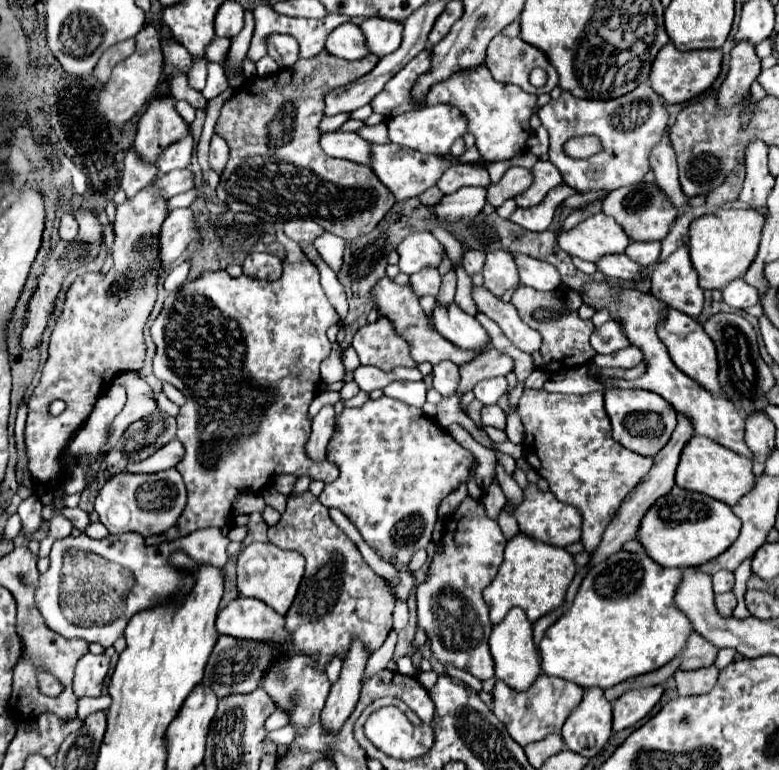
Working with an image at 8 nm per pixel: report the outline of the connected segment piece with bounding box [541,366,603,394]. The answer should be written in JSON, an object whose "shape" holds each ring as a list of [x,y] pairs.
{"shape":[[[579,366],[579,368],[569,370],[565,380],[561,380],[561,382],[549,380],[541,390],[543,392],[561,392],[561,394],[589,394],[589,392],[595,392],[595,388],[603,392],[603,386],[593,382],[587,376],[587,366]]]}

